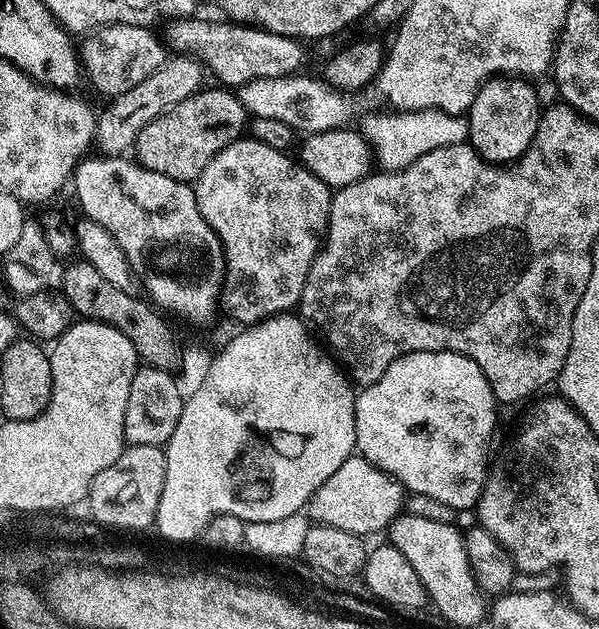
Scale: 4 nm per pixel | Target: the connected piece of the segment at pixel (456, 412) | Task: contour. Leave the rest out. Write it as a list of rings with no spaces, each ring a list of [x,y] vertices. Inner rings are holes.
[[[418,351],[397,357],[377,381],[355,396],[355,445],[358,454],[393,476],[412,495],[433,497],[457,513],[476,506],[489,474],[487,450],[495,435],[495,394],[477,361],[452,351]]]

